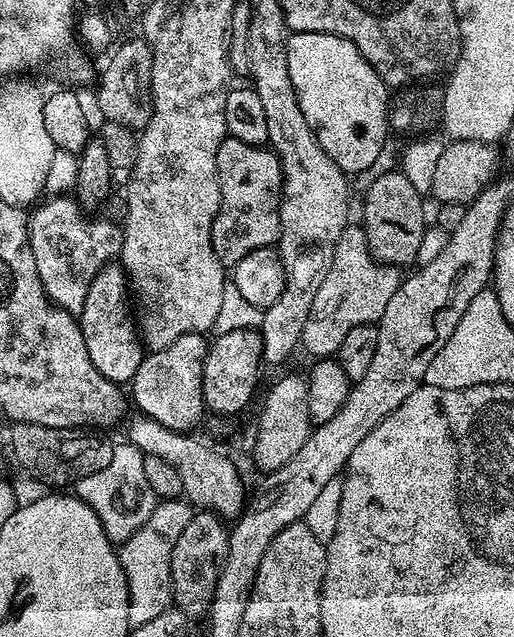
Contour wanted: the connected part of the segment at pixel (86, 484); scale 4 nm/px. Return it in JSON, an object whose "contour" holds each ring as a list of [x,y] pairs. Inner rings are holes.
{"contour":[[[116,443],[107,466],[81,479],[75,486],[75,494],[95,512],[108,540],[115,546],[121,545],[141,529],[159,503],[159,498],[151,490],[143,473],[144,457],[144,453],[134,444]]]}

